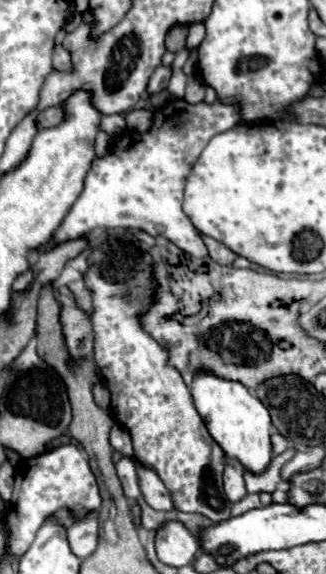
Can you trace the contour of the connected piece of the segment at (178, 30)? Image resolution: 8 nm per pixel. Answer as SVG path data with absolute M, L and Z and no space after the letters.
M173 26L167 34L167 50L177 54L179 50L185 48L185 38L187 38L187 28L185 26Z

